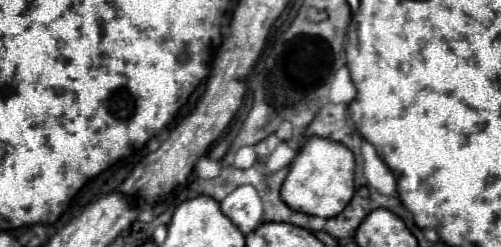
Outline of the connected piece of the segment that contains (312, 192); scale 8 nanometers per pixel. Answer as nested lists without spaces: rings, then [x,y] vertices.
[[[310,136],[306,144],[298,150],[296,158],[290,164],[290,172],[282,184],[280,198],[284,204],[296,212],[310,216],[332,218],[340,214],[354,194],[354,154],[340,142],[330,138]]]

